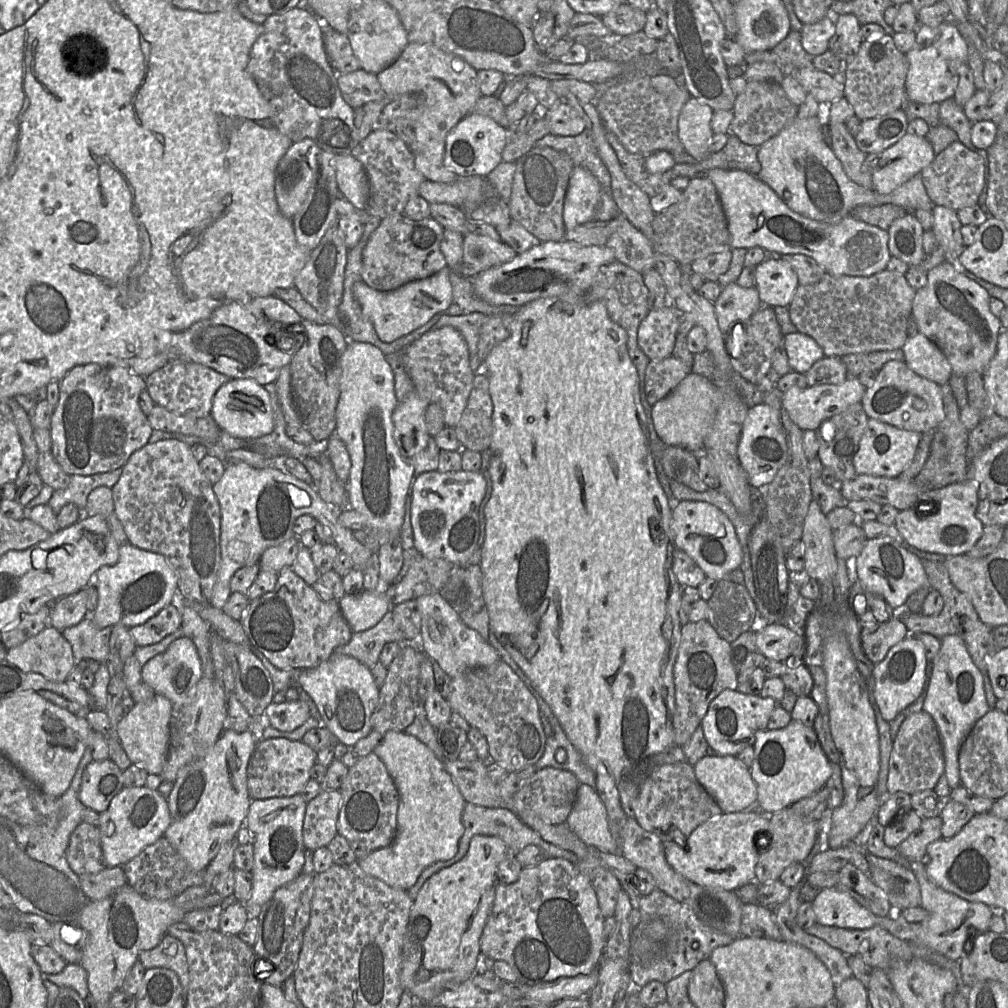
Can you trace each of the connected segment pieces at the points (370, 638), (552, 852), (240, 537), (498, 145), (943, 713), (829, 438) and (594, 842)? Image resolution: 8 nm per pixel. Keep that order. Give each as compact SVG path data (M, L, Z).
M391 609L375 626L362 632L353 632L350 641L338 646L334 653L356 658L370 669L379 661L381 650L388 642L416 644L406 641L403 631L393 620Z
M466 802L461 821L464 826L464 833L459 840L457 853L447 861L439 861L431 864L427 868L425 868L422 873L419 875L416 883L407 891L409 898L414 901L418 895L419 890L423 886L424 882L434 873L439 870L449 867L454 863L461 860L468 852L470 840L474 835L493 835L500 838L508 847L509 851L513 854L521 851L528 845L536 845L538 846L545 854L546 857L551 858L562 858L571 863L575 863L577 861L577 856L565 849L559 848L558 846L551 844L540 837L540 835L526 826L513 812L505 808L487 808L483 806L479 806L473 803Z
M246 463L226 465L222 478L213 485L220 505L220 548L221 563L214 585L211 605L222 609L232 591L230 580L240 568L259 562L263 552L294 536L293 525L301 515L310 515L329 531L332 542L339 551L348 554L354 567L363 571L372 551L361 544L353 531L338 522L343 509L335 508L321 499L314 485L309 485L283 470L271 466L254 468Z
M470 112L461 119L447 134L443 165L459 177L487 175L502 160L502 152L509 139L509 131L491 117Z
M957 635L940 639L940 650L932 661L932 675L923 703L923 711L933 718L942 743L944 773L951 789L961 786L958 756L966 737L991 708L984 689L983 676L973 663L964 640Z
M862 402L851 405L843 413L824 421L815 431L819 442L818 458L823 467L831 469L837 481L841 484L856 477L853 458L859 448L868 422L868 416L863 409Z
M580 784L575 804L565 823L586 845L602 852L621 854L619 843L609 830L606 808L591 786Z

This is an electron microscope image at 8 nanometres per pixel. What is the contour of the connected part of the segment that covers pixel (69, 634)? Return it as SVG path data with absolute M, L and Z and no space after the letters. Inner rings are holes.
M87 610L87 615L78 624L65 628L64 630L61 631L61 633L67 639L67 641L71 644L73 656L76 661L94 659L97 662L102 663L102 662L105 662L105 660L107 659L110 653L109 641L110 641L111 631L112 631L111 626L99 628L88 616L88 610Z

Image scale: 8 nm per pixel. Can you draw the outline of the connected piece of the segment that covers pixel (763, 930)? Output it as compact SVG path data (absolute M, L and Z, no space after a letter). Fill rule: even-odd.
M743 904L740 934L751 938L781 939L772 910L757 904Z

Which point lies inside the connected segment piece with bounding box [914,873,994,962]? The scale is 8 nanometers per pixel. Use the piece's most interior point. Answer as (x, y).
(952, 922)

